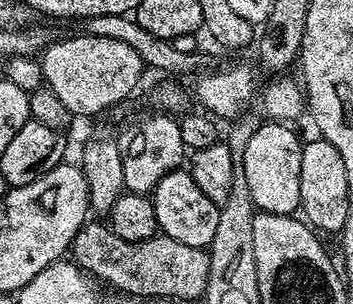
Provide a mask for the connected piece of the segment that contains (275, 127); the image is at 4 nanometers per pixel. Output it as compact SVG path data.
M261 122L255 134L247 144L243 154L242 166L247 174L248 189L257 210L271 214L294 215L300 209L301 195L299 194L299 170L303 170L303 140L292 132L290 125L285 122Z

